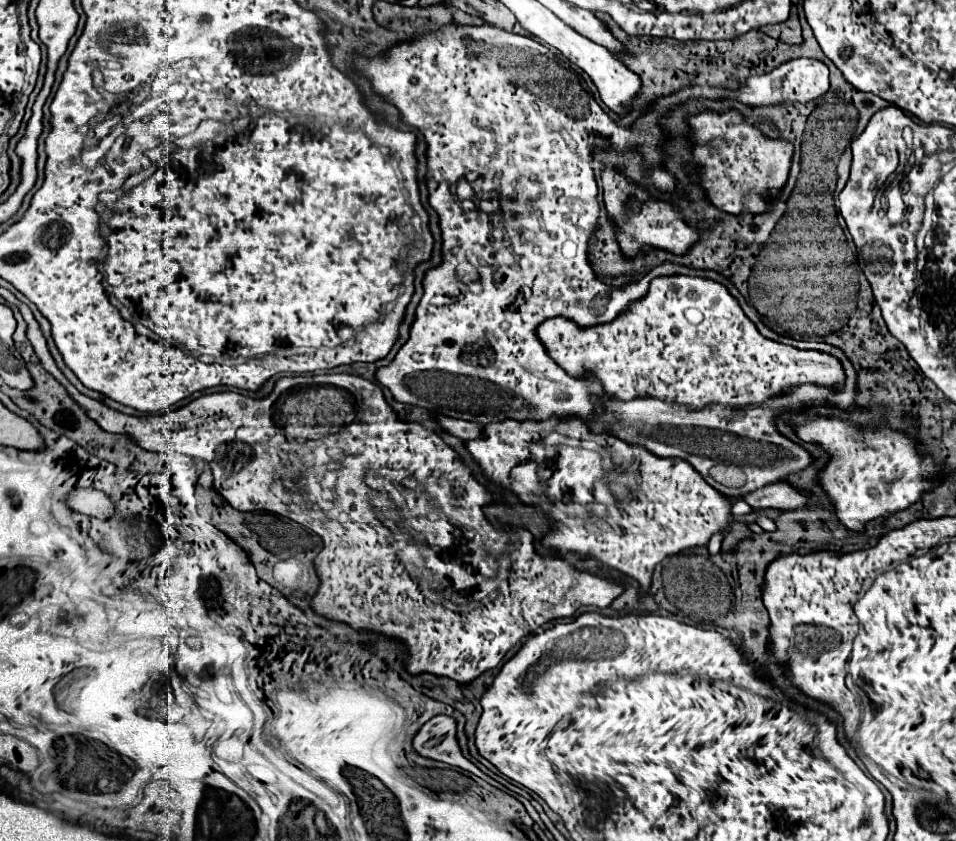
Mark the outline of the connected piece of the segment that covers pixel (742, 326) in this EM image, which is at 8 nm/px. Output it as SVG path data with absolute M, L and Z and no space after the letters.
M694 276L654 278L646 298L634 302L620 318L616 318L616 322L580 332L580 328L572 326L566 318L552 318L540 324L538 334L550 358L564 366L564 370L570 374L592 370L604 388L622 401L636 396L654 396L666 402L688 404L692 408L712 402L744 406L780 396L786 388L802 382L828 386L842 386L844 382L842 364L834 356L816 350L798 350L764 338L722 284Z

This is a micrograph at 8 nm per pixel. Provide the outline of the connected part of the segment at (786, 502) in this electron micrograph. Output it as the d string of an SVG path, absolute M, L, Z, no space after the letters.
M786 482L768 484L768 486L752 492L752 494L746 494L742 500L748 502L748 506L754 512L766 510L766 508L794 510L794 508L806 504L806 496L802 492L798 492L796 488L792 488L790 484L786 484Z

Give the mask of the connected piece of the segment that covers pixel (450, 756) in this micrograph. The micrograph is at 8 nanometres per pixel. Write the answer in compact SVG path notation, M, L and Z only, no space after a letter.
M434 716L416 732L412 740L414 750L448 766L456 766L468 774L482 774L470 760L466 760L456 742L456 722L450 716Z

